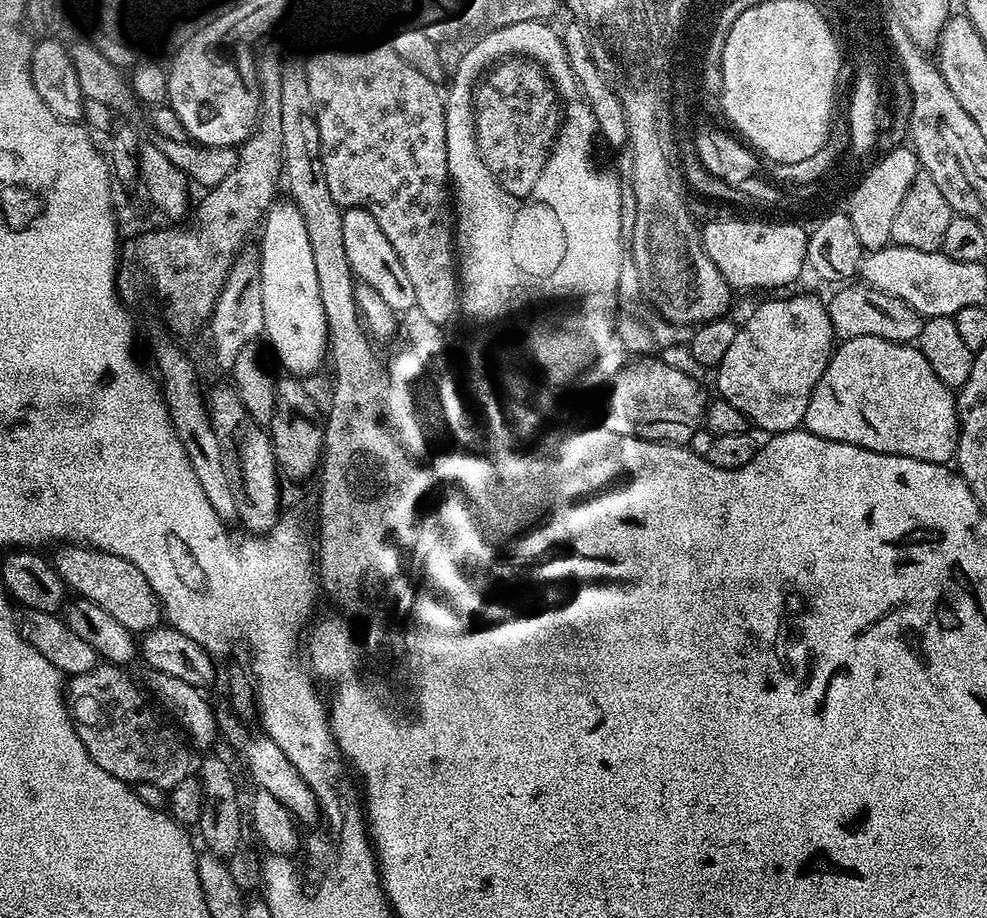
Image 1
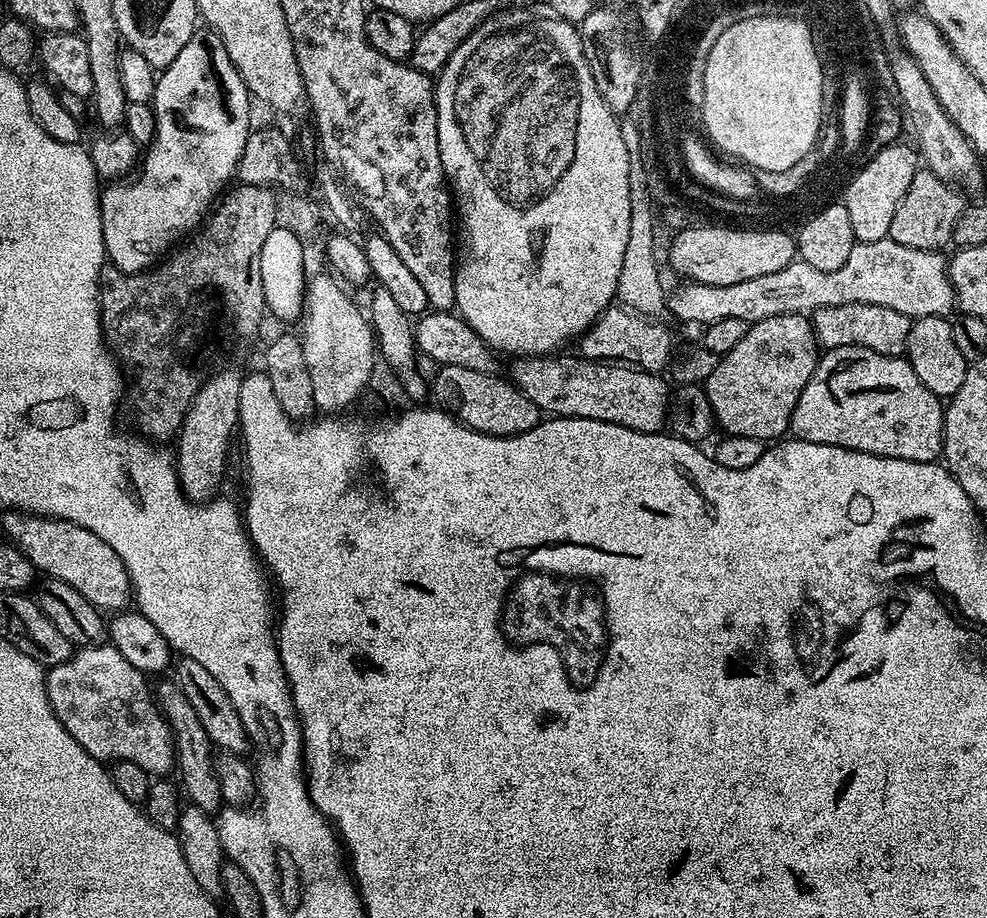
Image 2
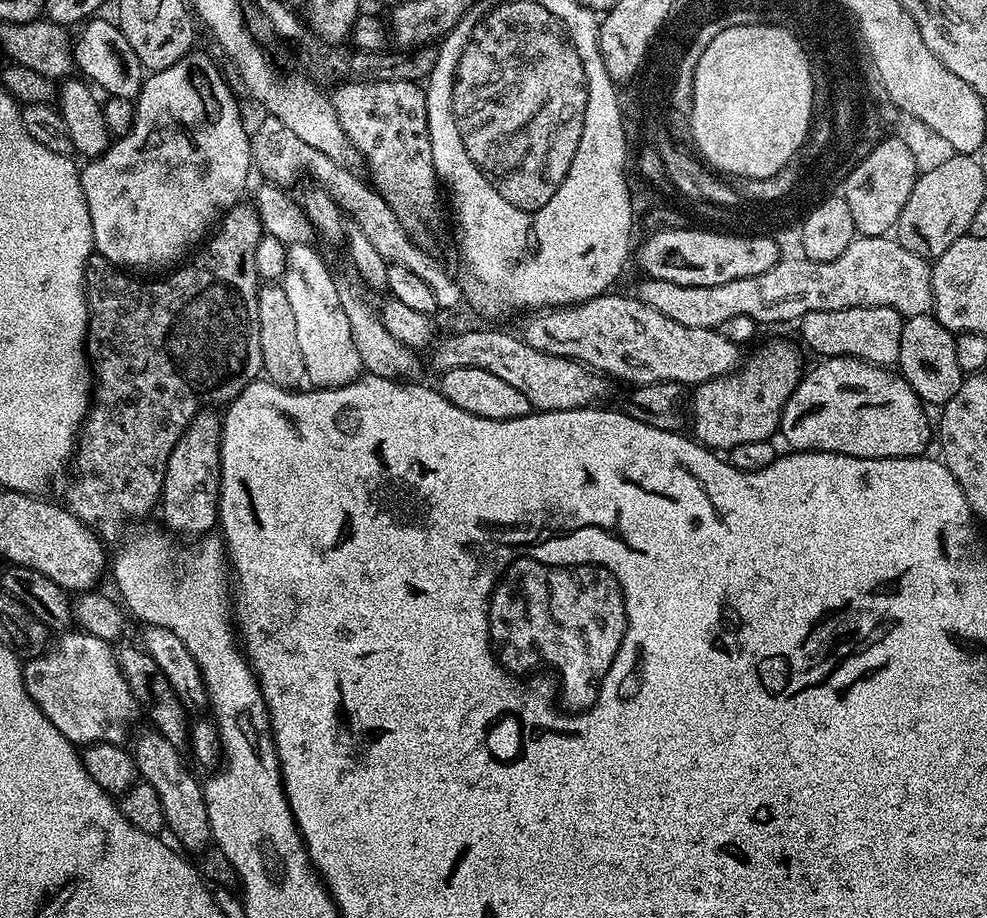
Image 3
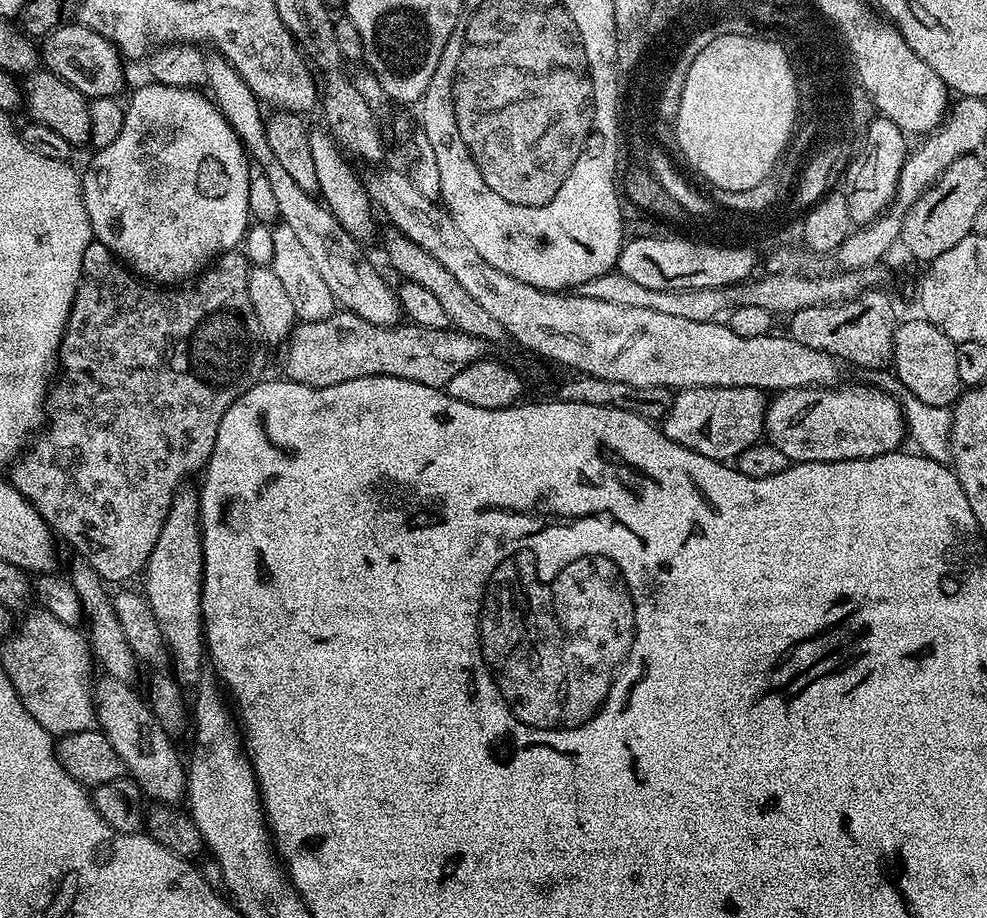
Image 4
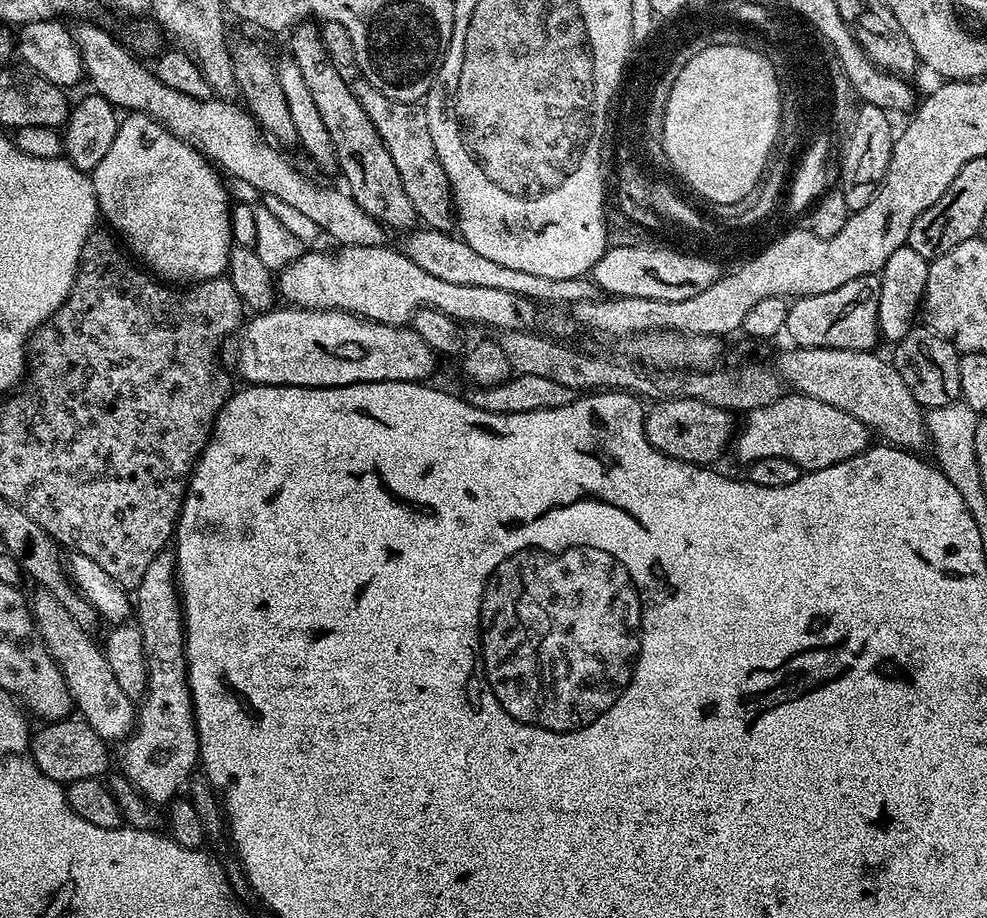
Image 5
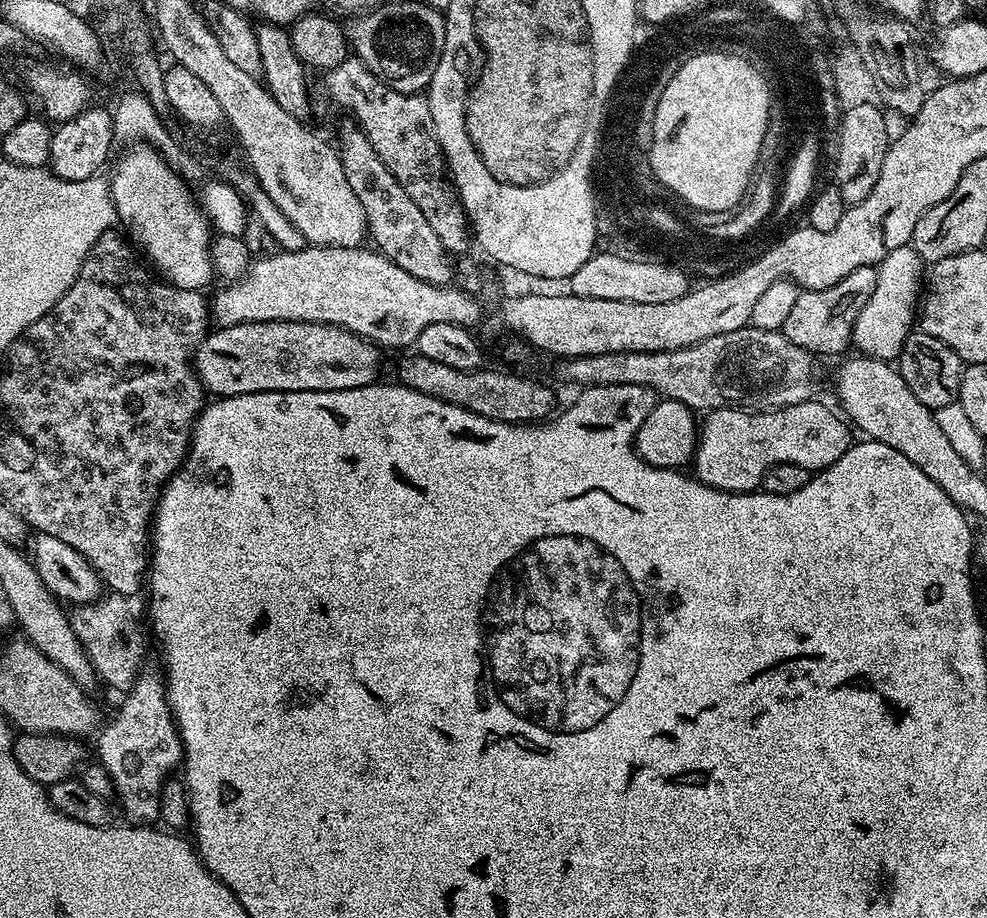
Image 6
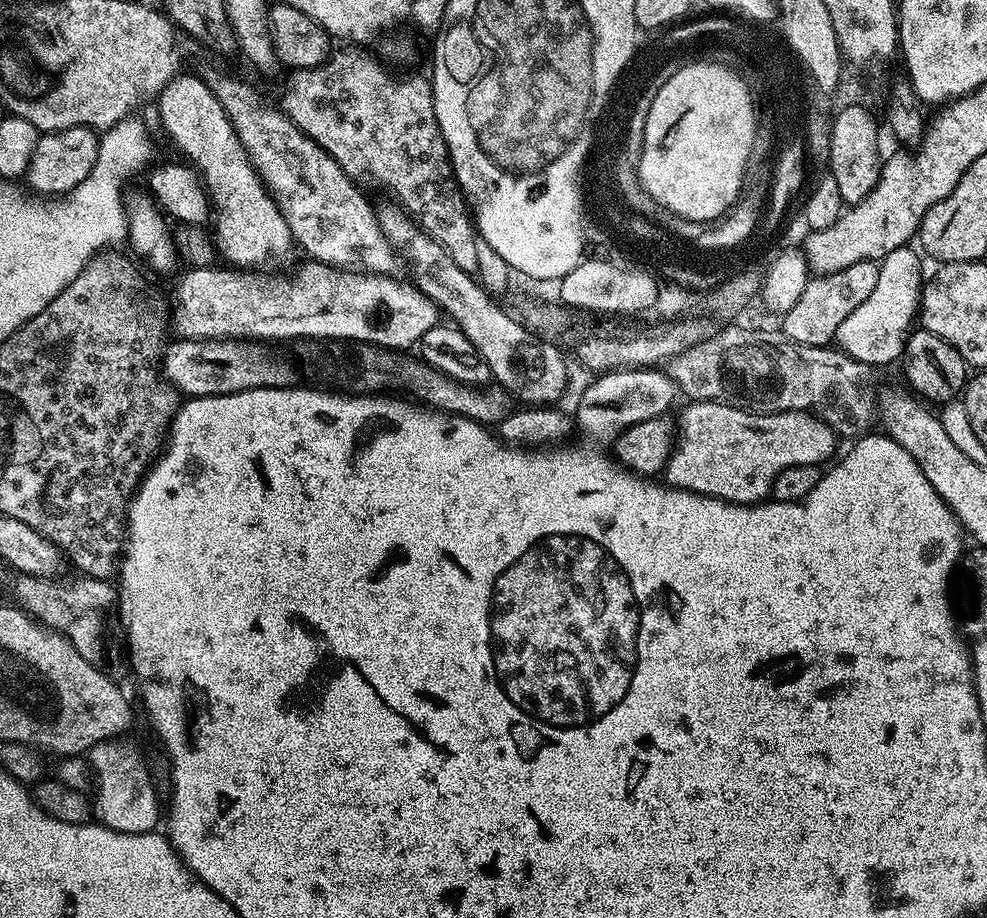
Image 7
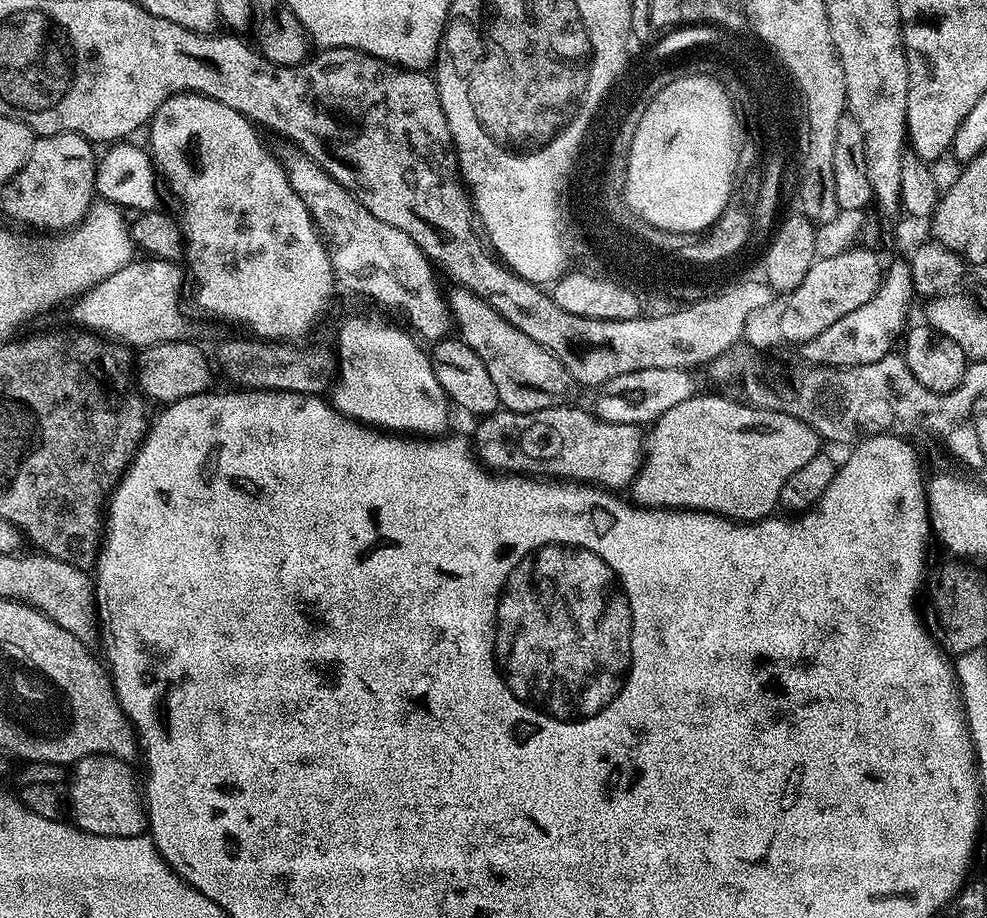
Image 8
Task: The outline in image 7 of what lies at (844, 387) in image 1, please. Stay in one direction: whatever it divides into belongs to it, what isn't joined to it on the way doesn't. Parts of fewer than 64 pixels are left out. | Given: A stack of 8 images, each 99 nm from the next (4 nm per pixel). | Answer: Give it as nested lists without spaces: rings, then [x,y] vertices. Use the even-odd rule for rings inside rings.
[[[698,400],[687,406],[689,408],[680,416],[680,424],[678,420],[678,439],[662,472],[663,479],[668,479],[665,481],[681,492],[712,496],[715,500],[725,500],[727,504],[754,505],[767,501],[782,470],[803,464],[823,465],[824,460],[833,459],[832,451],[838,443],[838,437],[831,426],[811,412],[753,414],[746,408],[719,404],[717,400]]]

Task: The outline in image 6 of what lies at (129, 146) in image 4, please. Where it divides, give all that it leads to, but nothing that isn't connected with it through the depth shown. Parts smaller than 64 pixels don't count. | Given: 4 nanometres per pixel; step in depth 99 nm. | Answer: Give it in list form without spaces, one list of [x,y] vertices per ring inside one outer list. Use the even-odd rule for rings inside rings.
[[[147,142],[136,143],[138,144],[126,149],[120,157],[115,157],[116,165],[115,160],[111,165],[112,176],[107,177],[108,192],[112,196],[112,205],[116,208],[116,220],[124,223],[123,231],[130,237],[131,243],[135,247],[137,244],[152,259],[151,267],[157,273],[160,271],[159,275],[167,283],[186,290],[207,289],[208,279],[213,279],[214,276],[209,248],[214,232],[208,218],[194,192],[191,192],[193,189],[171,168],[169,161],[153,145]]]

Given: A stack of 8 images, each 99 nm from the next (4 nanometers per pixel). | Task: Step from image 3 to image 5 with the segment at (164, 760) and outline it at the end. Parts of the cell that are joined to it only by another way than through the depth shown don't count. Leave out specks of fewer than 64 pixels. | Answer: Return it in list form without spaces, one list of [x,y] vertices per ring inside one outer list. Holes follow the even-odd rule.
[[[37,587],[35,591],[36,593],[31,593],[30,596],[32,617],[36,619],[36,629],[40,631],[48,652],[56,659],[56,664],[62,670],[64,680],[68,683],[68,693],[72,695],[75,711],[105,742],[123,741],[132,735],[138,712],[134,707],[134,701],[122,691],[122,686],[118,686],[118,682],[114,682],[114,670],[110,670],[110,662],[106,658],[103,647],[97,641],[95,644],[92,641],[93,637],[84,632],[82,626],[74,622],[74,618],[70,618],[70,613],[64,609],[62,602],[58,602],[58,598],[54,598],[54,594],[50,594],[42,587]]]

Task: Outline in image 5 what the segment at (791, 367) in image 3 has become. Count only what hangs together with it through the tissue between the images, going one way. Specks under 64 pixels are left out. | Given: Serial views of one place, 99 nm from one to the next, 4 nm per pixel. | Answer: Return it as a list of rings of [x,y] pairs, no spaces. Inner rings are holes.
[[[678,398],[677,400],[661,400],[653,403],[647,409],[644,418],[644,433],[650,442],[662,454],[666,454],[675,460],[681,460],[687,464],[699,464],[701,466],[712,466],[717,462],[716,459],[724,452],[724,447],[729,447],[730,441],[734,436],[734,424],[732,428],[733,413],[726,408],[710,406],[701,400],[694,398]]]

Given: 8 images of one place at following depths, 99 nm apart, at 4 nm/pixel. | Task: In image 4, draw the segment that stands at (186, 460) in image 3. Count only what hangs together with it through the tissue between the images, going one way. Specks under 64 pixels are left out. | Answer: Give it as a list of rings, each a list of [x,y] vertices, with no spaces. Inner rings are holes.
[[[188,486],[181,487],[177,491],[176,495],[172,497],[172,505],[170,510],[166,514],[166,518],[162,522],[160,527],[160,533],[158,534],[158,542],[154,542],[154,550],[150,550],[148,555],[148,560],[144,564],[144,571],[142,573],[142,581],[144,580],[144,588],[142,587],[142,595],[145,600],[147,600],[150,610],[156,622],[158,624],[158,630],[162,634],[164,639],[163,647],[166,649],[167,655],[170,657],[170,664],[172,660],[172,669],[170,669],[171,675],[174,677],[177,684],[181,686],[187,686],[187,684],[192,684],[191,686],[197,685],[200,678],[200,656],[202,660],[202,655],[204,652],[203,641],[202,641],[202,621],[200,618],[200,581],[204,573],[204,552],[200,549],[200,497],[195,491],[192,492],[188,489]]]

